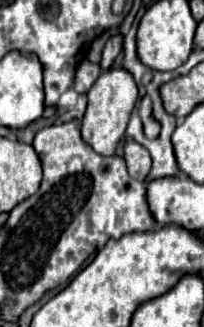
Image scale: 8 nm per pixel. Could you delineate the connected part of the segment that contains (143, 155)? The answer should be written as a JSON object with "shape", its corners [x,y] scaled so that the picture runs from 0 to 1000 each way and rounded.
{"shape":[[[623,425],[623,437],[613,437],[613,492],[623,492],[632,535],[652,547],[672,547],[672,554],[711,554],[721,547],[750,492],[740,492],[730,462],[701,443],[662,437],[652,425]]]}

